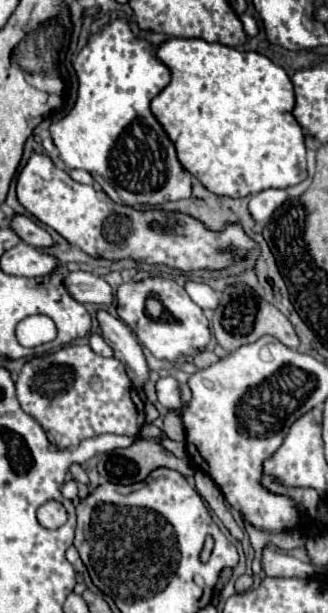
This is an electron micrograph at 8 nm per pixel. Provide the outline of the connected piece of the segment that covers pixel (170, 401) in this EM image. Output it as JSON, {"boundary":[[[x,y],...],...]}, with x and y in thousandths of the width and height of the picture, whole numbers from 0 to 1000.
{"boundary":[[[518,613],[506,617],[488,617],[476,623],[476,643],[482,643],[482,656],[500,662],[500,666],[561,666],[555,656],[549,656],[549,639],[543,639],[543,623]]]}

